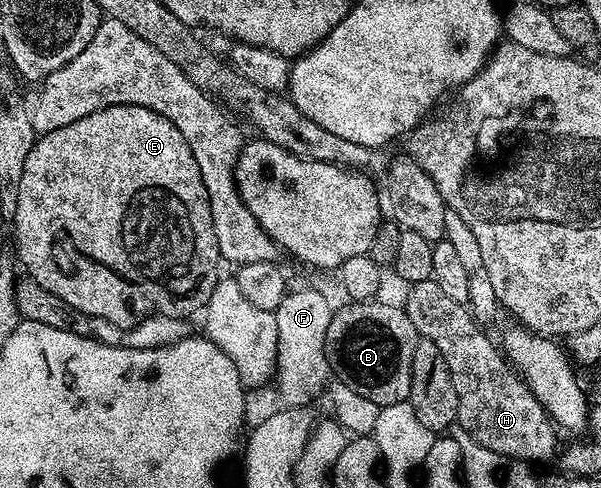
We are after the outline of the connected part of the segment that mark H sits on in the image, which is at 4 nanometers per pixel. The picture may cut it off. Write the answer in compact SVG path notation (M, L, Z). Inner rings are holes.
M433 280L429 282L413 283L413 285L411 285L407 290L410 291L408 291L406 294L404 309L406 315L408 316L408 320L412 320L412 324L416 329L418 329L418 333L421 335L421 337L432 340L432 344L436 344L436 348L440 348L440 353L443 354L444 360L448 364L448 372L452 372L452 388L456 388L456 400L458 401L457 425L463 426L463 428L465 428L471 440L478 442L484 448L492 448L492 452L496 452L503 459L521 460L531 464L543 464L542 462L548 461L549 458L553 456L554 449L556 449L555 454L559 449L558 438L556 435L554 435L554 430L556 431L555 423L551 422L549 414L546 413L546 409L544 409L544 407L538 403L534 393L529 390L525 382L522 381L521 377L519 377L519 375L512 369L511 363L504 357L503 351L499 349L499 347L498 350L496 347L494 347L493 340L490 339L484 331L482 331L485 329L483 329L479 323L474 321L474 318L470 315L470 311L466 303L457 302L456 300L450 299L448 295L446 295L440 288L440 284L436 284Z

